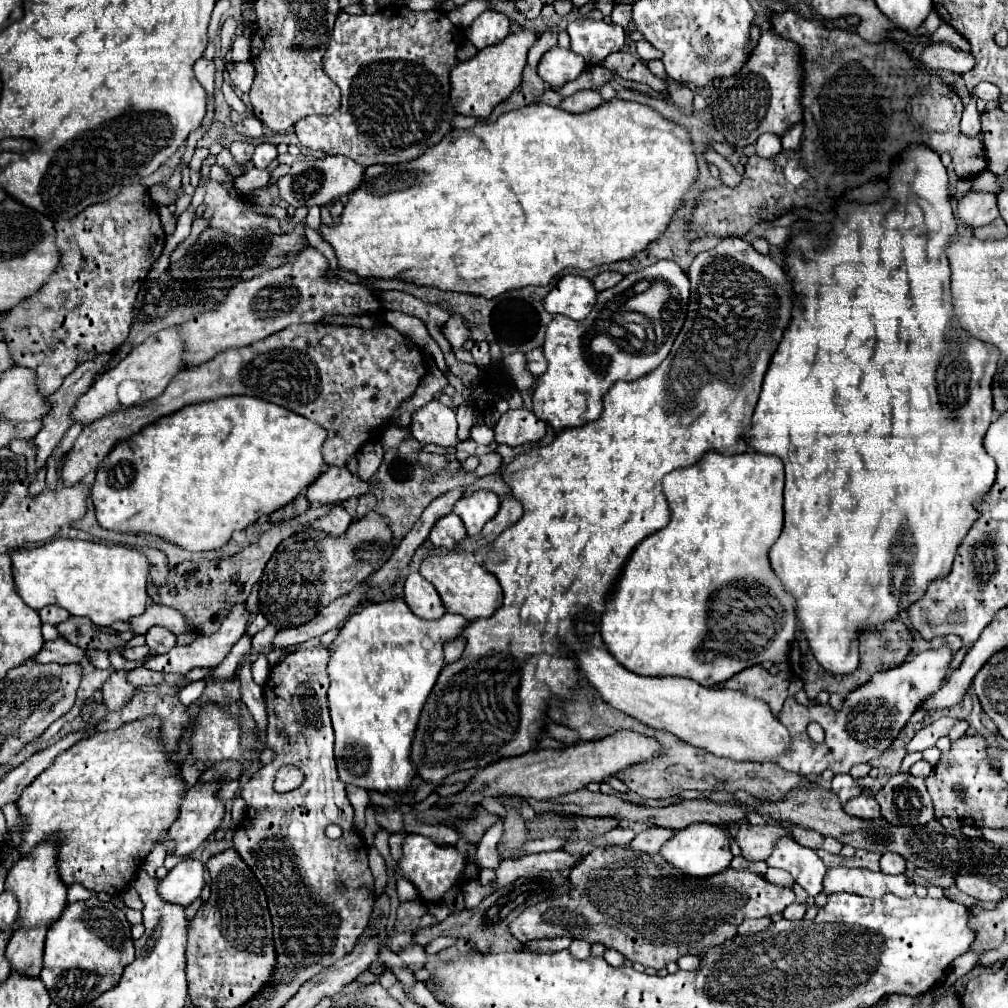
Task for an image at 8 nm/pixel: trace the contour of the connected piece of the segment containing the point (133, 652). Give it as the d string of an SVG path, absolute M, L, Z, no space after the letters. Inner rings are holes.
M147 646L125 648L121 654L123 654L123 658L125 658L125 660L143 660L143 658L149 654L149 648L147 648Z

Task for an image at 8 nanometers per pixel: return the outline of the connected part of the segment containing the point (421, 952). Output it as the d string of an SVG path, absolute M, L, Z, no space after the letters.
M409 942L405 948L401 948L399 952L399 958L403 958L403 962L407 964L407 968L413 972L413 970L419 970L423 968L425 960L427 960L427 954L425 949L421 948L417 942Z

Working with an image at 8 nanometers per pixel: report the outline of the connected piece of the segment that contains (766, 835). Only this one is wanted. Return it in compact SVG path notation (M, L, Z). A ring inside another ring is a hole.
M741 824L735 842L741 848L741 856L751 862L751 860L765 860L771 854L773 844L779 836L789 836L789 832L777 824L767 824L767 826Z

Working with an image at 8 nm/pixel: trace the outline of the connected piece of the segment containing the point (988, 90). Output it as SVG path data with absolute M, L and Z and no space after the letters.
M979 82L969 94L975 98L981 98L981 100L987 100L987 102L995 102L999 98L999 88L989 82Z

